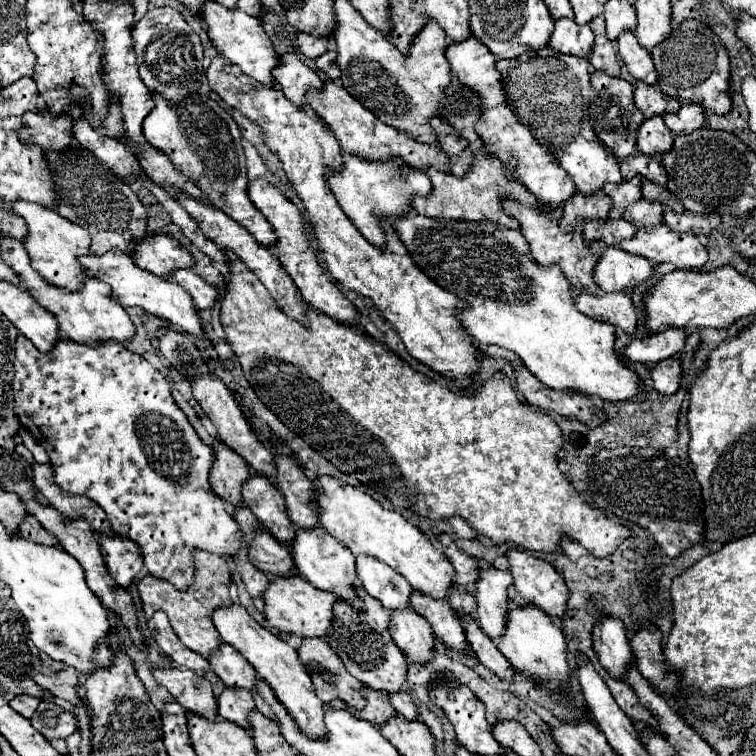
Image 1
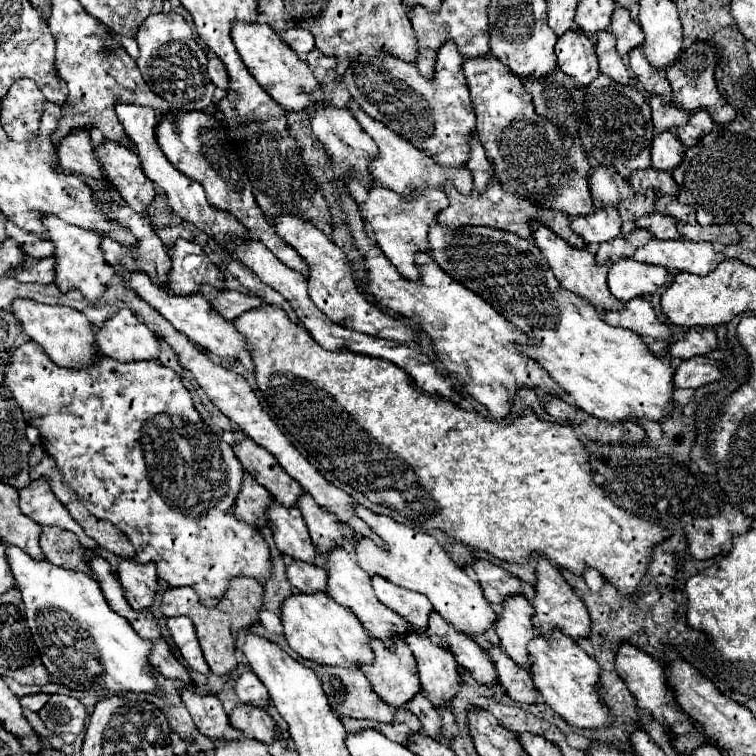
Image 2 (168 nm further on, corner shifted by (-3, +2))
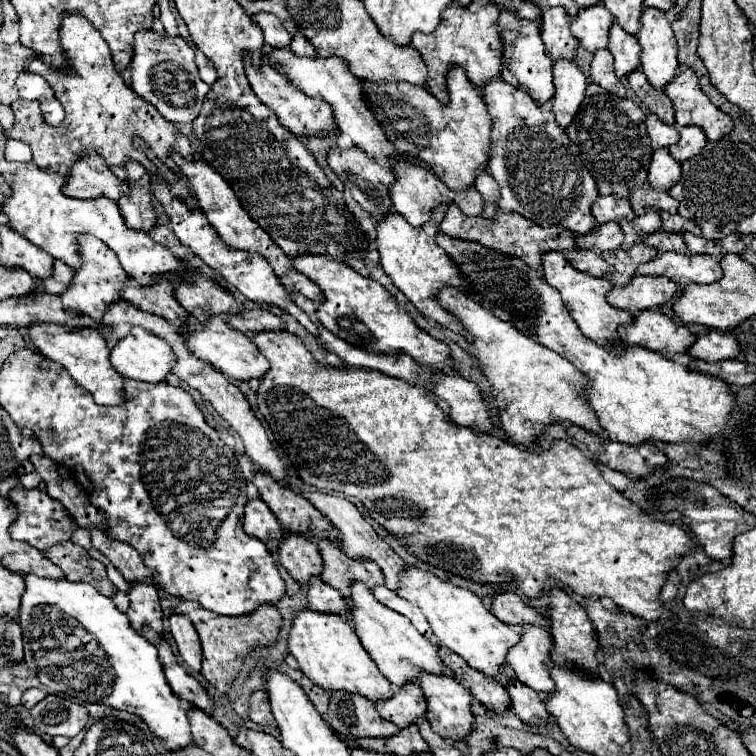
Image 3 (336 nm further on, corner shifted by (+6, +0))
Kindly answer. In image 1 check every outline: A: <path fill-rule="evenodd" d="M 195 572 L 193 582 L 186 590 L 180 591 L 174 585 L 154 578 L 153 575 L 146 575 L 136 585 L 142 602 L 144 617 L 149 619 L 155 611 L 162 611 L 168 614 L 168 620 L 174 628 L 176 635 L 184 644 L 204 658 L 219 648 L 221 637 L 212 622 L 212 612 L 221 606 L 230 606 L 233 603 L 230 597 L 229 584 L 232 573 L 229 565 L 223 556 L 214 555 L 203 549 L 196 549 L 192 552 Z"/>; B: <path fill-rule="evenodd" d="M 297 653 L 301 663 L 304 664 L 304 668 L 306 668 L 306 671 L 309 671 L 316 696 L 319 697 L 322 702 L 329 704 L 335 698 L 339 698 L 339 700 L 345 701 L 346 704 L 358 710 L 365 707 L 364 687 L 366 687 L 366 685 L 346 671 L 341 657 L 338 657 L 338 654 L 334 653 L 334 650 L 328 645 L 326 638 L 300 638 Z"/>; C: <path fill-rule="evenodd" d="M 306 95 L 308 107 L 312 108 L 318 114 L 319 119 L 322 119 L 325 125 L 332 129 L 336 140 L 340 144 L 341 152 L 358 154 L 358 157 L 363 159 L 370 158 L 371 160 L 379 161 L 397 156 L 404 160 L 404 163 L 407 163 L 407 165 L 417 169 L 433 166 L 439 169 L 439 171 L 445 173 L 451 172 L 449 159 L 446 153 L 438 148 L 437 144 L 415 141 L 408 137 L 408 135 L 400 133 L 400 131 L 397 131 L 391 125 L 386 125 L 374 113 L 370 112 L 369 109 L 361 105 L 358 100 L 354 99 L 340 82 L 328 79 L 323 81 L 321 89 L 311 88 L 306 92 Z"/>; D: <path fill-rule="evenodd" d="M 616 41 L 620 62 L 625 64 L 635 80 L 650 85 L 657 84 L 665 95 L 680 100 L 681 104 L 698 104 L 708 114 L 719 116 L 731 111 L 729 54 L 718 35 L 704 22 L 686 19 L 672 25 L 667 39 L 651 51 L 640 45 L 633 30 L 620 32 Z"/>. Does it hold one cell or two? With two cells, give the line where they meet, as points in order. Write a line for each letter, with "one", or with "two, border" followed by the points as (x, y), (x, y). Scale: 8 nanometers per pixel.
A: one
B: one
C: one
D: two, border (651, 51), (650, 56), (655, 69), (657, 83)

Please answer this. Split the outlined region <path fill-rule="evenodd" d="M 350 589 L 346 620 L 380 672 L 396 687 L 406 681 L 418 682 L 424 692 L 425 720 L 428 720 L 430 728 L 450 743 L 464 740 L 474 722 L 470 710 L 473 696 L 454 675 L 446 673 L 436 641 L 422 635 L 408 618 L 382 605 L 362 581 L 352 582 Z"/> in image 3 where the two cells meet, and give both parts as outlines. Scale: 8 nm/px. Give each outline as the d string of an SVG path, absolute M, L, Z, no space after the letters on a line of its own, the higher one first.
M362 581L351 583L351 594L347 597L347 622L362 642L378 669L393 685L400 686L406 681L417 682L421 674L446 672L439 654L439 645L434 639L422 635L408 618L388 609L375 599L371 590Z
M424 673L417 680L420 688L423 689L425 696L425 720L428 720L430 728L441 737L445 737L450 743L464 740L472 729L473 713L471 702L472 694L464 688L460 682L455 679L454 675L442 673Z

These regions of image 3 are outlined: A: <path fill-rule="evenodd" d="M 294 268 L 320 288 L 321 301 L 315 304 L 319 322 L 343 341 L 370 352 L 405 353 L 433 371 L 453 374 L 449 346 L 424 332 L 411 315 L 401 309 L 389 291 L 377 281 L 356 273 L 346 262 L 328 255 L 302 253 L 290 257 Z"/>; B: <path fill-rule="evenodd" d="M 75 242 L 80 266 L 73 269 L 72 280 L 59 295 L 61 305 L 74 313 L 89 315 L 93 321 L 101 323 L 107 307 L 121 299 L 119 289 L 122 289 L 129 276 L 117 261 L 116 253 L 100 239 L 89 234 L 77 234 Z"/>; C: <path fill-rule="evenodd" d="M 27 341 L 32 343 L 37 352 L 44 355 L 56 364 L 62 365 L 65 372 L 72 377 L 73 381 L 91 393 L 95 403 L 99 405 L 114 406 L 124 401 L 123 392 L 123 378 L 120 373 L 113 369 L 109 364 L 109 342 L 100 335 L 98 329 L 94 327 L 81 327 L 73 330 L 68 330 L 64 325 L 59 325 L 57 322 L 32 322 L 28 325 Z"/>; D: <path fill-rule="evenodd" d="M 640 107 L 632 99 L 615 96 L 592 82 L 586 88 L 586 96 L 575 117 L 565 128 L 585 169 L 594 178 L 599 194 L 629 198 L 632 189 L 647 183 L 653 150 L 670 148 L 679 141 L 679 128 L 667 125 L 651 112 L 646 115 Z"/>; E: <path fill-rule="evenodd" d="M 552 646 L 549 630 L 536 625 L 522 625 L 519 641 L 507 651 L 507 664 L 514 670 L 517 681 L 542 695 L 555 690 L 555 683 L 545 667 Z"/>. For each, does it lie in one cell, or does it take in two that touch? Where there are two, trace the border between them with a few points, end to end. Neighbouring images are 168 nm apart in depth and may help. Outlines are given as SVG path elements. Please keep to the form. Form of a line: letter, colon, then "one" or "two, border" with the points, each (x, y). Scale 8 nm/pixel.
A: one
B: one
C: one
D: two, border (646, 115), (644, 117), (644, 124), (653, 149)
E: one

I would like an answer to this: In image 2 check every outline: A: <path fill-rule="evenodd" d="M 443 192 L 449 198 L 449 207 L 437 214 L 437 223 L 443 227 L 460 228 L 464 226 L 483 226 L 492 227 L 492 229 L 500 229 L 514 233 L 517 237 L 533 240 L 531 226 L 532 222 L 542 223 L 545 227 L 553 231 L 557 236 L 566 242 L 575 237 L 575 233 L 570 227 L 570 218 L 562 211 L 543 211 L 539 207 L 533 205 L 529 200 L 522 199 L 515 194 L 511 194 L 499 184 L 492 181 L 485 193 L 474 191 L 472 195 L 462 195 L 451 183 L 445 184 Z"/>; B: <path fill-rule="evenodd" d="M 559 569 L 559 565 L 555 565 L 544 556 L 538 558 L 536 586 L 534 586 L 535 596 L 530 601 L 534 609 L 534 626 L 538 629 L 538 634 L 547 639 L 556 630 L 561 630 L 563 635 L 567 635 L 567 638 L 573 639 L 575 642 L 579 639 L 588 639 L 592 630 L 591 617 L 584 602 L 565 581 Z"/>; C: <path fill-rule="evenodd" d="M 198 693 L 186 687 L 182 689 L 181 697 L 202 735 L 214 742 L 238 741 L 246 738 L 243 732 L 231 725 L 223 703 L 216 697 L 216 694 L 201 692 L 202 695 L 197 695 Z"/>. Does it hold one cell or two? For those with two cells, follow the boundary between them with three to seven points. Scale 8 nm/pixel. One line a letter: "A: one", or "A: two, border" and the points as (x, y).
A: one
B: one
C: one

